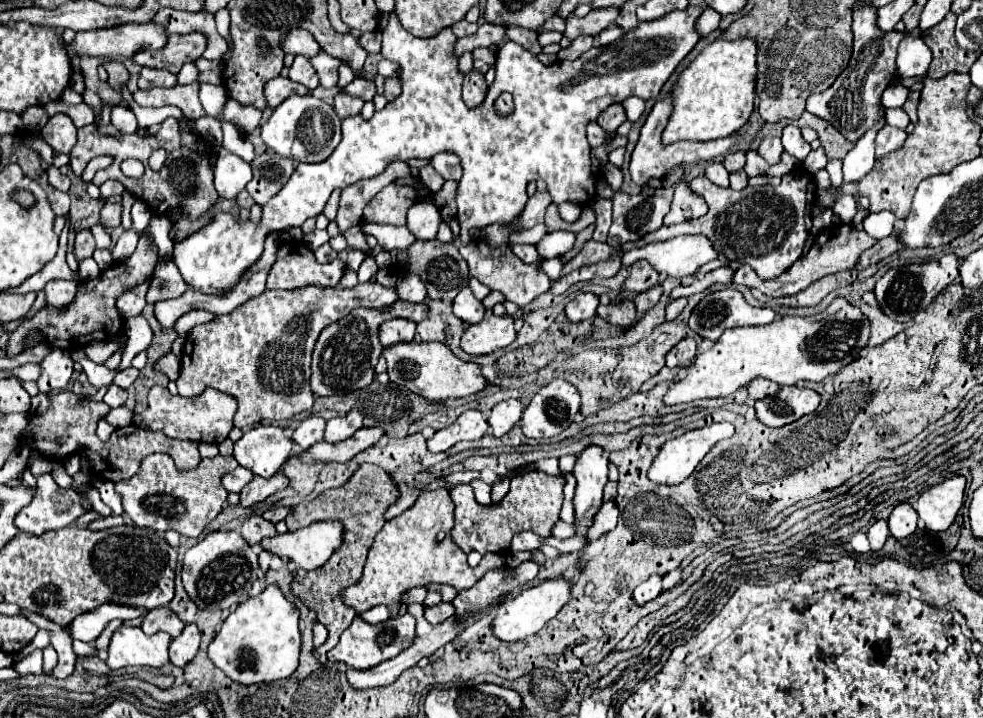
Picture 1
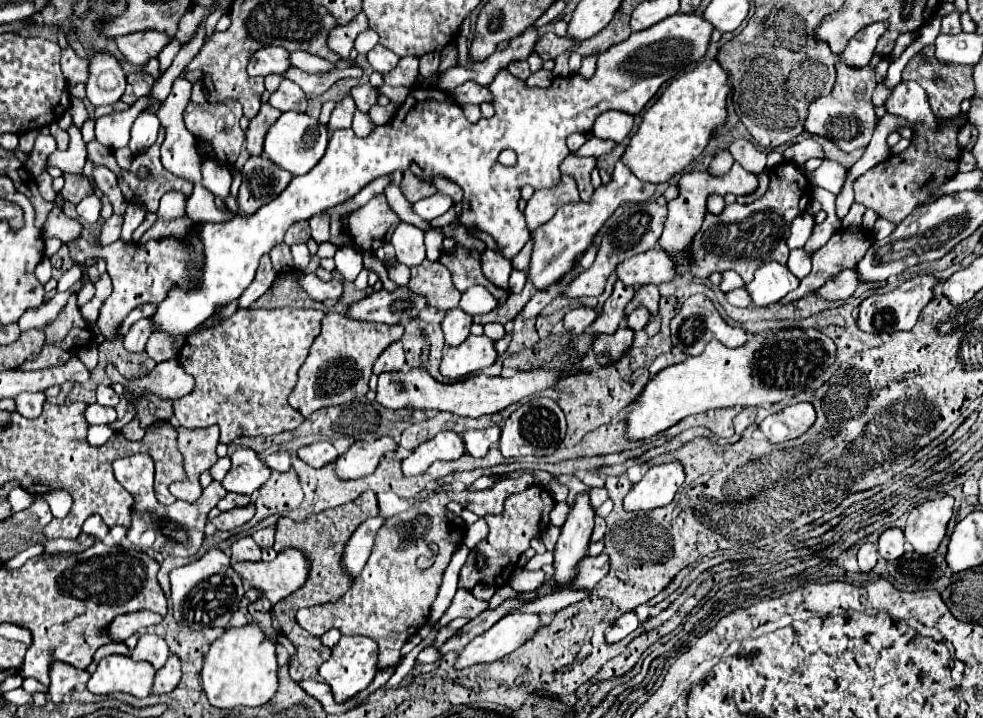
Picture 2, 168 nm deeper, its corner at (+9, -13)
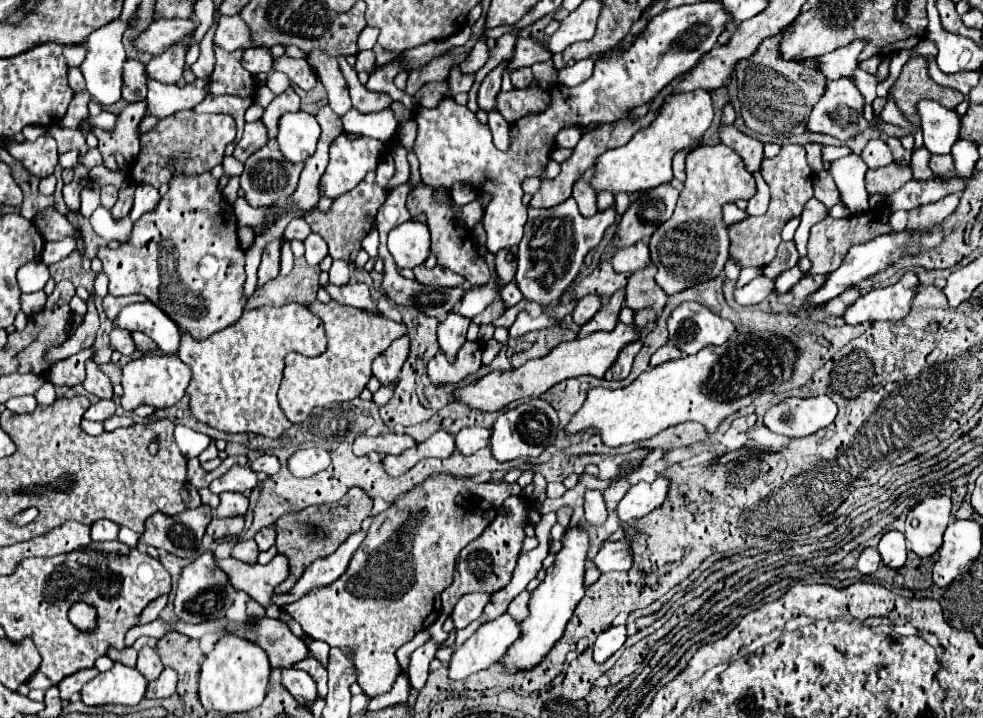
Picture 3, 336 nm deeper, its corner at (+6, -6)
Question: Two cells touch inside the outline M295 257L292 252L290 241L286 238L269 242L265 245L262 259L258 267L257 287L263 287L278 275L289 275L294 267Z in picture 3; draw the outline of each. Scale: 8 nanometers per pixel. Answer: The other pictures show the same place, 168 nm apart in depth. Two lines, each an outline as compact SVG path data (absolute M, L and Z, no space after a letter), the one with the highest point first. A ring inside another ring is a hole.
M286 238L281 239L281 266L280 275L289 275L294 267L295 257L292 252L290 241Z
M281 240L269 242L265 245L264 252L262 253L262 259L258 267L258 283L257 287L263 287L278 277L281 266Z

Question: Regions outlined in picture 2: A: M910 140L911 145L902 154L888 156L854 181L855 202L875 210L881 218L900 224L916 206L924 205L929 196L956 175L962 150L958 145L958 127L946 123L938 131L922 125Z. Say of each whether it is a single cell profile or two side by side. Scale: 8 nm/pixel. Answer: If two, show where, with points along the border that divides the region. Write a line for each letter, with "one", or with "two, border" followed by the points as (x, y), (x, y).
A: one

